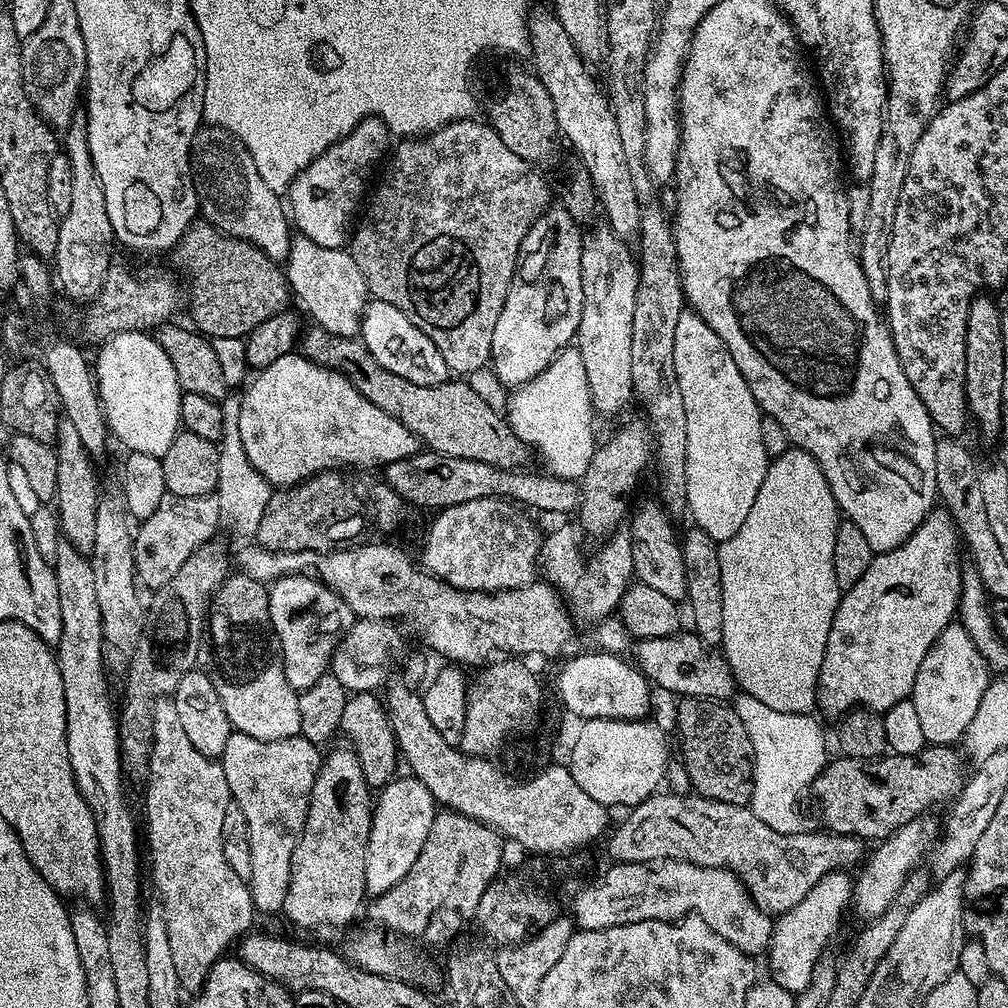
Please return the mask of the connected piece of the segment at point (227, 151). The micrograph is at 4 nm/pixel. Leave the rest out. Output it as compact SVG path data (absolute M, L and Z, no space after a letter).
M202 126L197 130L196 137L192 140L192 181L196 187L199 215L207 223L213 224L216 229L225 232L227 236L233 236L258 246L258 250L265 252L271 260L287 261L288 251L292 249L294 239L289 213L278 193L270 190L266 182L262 182L262 174L258 174L254 160L250 158L246 146L236 135L215 126Z

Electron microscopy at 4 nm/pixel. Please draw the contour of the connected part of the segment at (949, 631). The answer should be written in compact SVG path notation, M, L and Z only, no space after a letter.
M959 622L948 624L946 630L938 634L934 646L930 646L926 658L922 658L910 697L929 745L952 746L963 737L966 726L970 726L974 714L978 714L978 702L982 702L982 694L986 694L989 679L988 663L978 654L974 638L966 634Z

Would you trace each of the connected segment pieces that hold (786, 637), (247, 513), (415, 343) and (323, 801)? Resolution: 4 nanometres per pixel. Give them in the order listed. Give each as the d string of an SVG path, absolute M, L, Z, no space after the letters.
M789 446L780 457L769 463L766 478L762 478L762 486L758 486L758 498L754 498L754 506L750 506L746 522L738 526L738 534L719 541L718 562L722 570L722 655L728 661L739 691L745 696L758 698L758 702L763 702L773 710L806 716L817 707L818 678L822 670L822 658L826 654L826 638L830 638L830 626L834 622L834 614L838 610L842 595L838 578L834 578L834 534L841 519L842 513L836 506L836 499L830 490L830 482L826 482L822 466L818 466L818 462L806 450Z
M230 394L221 401L223 410L223 437L219 442L220 457L218 458L218 486L214 493L220 507L220 519L223 527L237 532L244 538L255 537L258 522L262 522L262 514L266 514L266 506L270 502L274 488L268 481L250 466L250 458L246 458L246 450L242 447L242 438L238 431L240 396Z
M373 299L369 303L363 320L360 322L359 339L367 346L369 354L390 374L398 374L398 378L406 378L406 382L414 382L418 386L434 386L445 383L450 373L438 346L398 310L398 306L390 306L390 302Z
M351 747L336 748L325 755L313 784L312 796L309 798L308 816L301 830L300 839L293 852L290 870L289 890L282 909L292 924L316 932L319 928L340 928L348 924L356 915L361 915L366 904L366 850L372 829L374 796L370 791L360 759Z

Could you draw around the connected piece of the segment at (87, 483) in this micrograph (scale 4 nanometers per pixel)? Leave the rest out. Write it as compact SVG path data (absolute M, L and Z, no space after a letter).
M65 418L61 419L56 431L54 447L58 458L54 507L60 518L60 530L63 539L71 542L78 551L88 554L94 546L95 521L98 519L98 502L102 495L102 487L92 469L94 460L84 451L82 438L78 438L75 426Z

